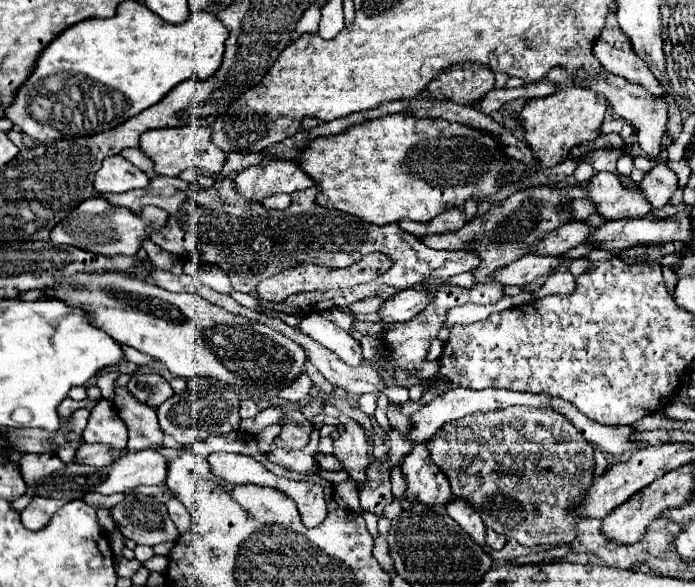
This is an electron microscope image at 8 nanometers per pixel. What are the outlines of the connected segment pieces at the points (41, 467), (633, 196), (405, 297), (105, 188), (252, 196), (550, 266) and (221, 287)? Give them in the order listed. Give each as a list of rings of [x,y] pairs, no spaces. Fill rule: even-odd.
[[[26,453],[20,459],[22,477],[28,483],[28,487],[32,487],[32,481],[36,481],[38,477],[48,477],[48,475],[60,471],[62,467],[64,467],[64,463],[54,453],[40,453],[40,455]]]
[[[596,173],[588,183],[586,199],[594,203],[596,213],[606,221],[640,219],[652,209],[640,189],[624,189],[614,173]]]
[[[420,285],[418,289],[406,289],[388,299],[380,313],[384,321],[410,321],[414,319],[426,305],[432,303],[432,295],[428,293],[428,285]]]
[[[122,155],[108,157],[94,179],[94,189],[98,193],[126,193],[148,185],[148,175],[126,161]]]
[[[268,159],[262,161],[256,167],[246,167],[234,177],[236,191],[246,201],[258,201],[262,203],[264,197],[276,195],[276,193],[288,193],[304,191],[314,185],[314,181],[298,167],[298,161],[280,161],[280,159]]]
[[[524,255],[522,259],[500,267],[494,273],[494,281],[502,285],[518,285],[524,287],[528,283],[534,283],[542,279],[544,275],[548,277],[554,273],[556,267],[560,267],[562,259],[560,257],[528,257]]]
[[[186,261],[184,263],[184,273],[190,275],[190,277],[196,277],[200,283],[212,287],[214,291],[230,293],[230,277],[220,267],[216,267],[216,265]]]

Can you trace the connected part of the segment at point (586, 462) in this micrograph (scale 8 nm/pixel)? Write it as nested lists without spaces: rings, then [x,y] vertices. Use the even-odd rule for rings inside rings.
[[[514,405],[512,409],[496,409],[496,411],[488,411],[488,413],[474,413],[474,415],[468,415],[468,417],[462,417],[458,421],[450,421],[444,425],[444,429],[440,429],[440,433],[436,433],[436,437],[432,437],[432,441],[426,443],[428,445],[428,453],[430,453],[430,459],[440,467],[440,471],[448,477],[448,483],[452,487],[452,493],[454,497],[462,497],[466,499],[482,517],[484,525],[488,529],[494,529],[496,533],[500,535],[506,535],[506,537],[512,537],[516,539],[518,543],[522,545],[528,545],[528,547],[534,547],[534,545],[568,545],[570,541],[576,539],[576,519],[568,513],[568,507],[574,507],[578,505],[578,501],[582,499],[588,483],[592,483],[594,475],[592,475],[592,469],[594,469],[594,447],[582,437],[580,431],[576,431],[576,427],[566,419],[562,417],[560,413],[556,411],[548,411],[548,409],[532,409],[532,407],[526,407],[526,405]]]

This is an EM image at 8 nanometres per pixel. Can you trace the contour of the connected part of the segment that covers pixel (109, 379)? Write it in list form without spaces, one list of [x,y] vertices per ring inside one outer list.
[[[102,371],[102,373],[98,375],[98,387],[100,387],[104,399],[112,401],[112,397],[114,397],[114,381],[116,381],[118,377],[120,377],[118,371]]]

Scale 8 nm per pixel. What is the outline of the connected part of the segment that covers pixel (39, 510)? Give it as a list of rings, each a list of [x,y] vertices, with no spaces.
[[[36,497],[32,499],[32,503],[20,513],[22,523],[26,529],[30,531],[38,531],[44,529],[50,521],[50,517],[56,513],[56,509],[60,509],[60,505],[64,505],[66,501],[56,501],[50,497]]]

